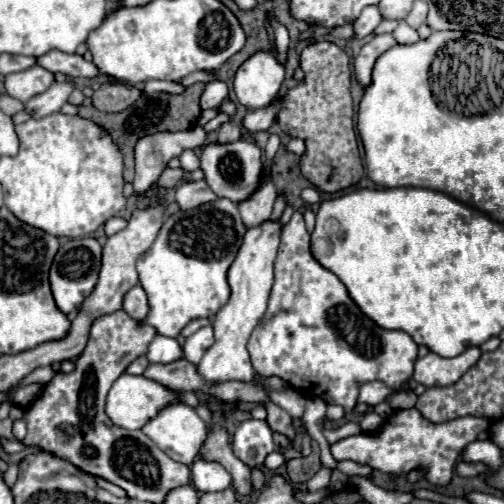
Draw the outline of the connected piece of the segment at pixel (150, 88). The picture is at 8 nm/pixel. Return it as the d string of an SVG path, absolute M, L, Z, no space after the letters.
M150 80L145 83L144 92L147 94L153 94L157 92L167 92L172 94L181 94L185 88L172 81L167 80Z

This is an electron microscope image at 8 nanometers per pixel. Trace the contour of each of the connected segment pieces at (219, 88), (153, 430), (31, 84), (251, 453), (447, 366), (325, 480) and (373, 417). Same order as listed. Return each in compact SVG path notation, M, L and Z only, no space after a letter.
M214 80L214 82L206 84L206 90L200 98L200 106L202 106L202 110L218 108L226 96L228 96L228 86L222 80Z
M174 402L164 406L152 420L148 420L142 428L142 432L162 450L166 452L172 460L182 462L182 464L192 464L194 458L198 458L200 452L200 444L204 444L206 434L208 434L208 426L206 422L196 414L196 410L188 404L182 402Z
M42 66L36 68L28 68L24 72L16 72L16 74L8 74L6 76L6 92L20 100L20 102L28 102L32 96L48 90L54 84L54 74L44 70Z
M244 420L232 438L232 450L246 466L260 466L274 450L272 430L262 420Z
M470 346L466 352L454 358L444 358L434 352L430 352L424 358L416 360L414 366L414 380L418 384L424 384L426 388L432 386L450 386L462 378L462 374L472 368L478 358L482 356L478 346Z
M322 466L322 468L308 480L308 490L310 490L310 492L316 492L316 490L322 490L322 488L328 488L330 476L332 476L332 470L326 468L326 466Z
M370 410L370 412L364 414L364 418L360 420L360 428L362 428L362 432L378 432L383 422L384 418L382 418L382 416L378 416L376 412Z

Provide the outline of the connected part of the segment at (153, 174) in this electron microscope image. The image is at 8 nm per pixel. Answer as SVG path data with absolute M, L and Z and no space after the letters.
M202 126L188 132L160 132L156 136L144 136L136 144L136 176L134 194L146 192L166 168L170 158L180 156L184 150L194 150L206 144L206 130Z

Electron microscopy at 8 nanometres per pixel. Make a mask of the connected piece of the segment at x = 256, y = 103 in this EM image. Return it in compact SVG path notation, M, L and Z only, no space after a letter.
M256 52L236 72L234 90L246 110L258 110L272 104L284 82L284 66L272 52Z

